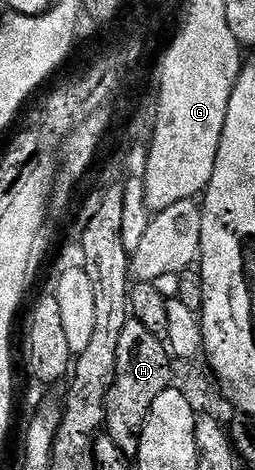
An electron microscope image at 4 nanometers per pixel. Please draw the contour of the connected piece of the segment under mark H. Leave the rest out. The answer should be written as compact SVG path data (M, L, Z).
M129 320L123 327L123 336L119 338L119 351L115 355L115 379L111 383L111 391L105 404L104 432L112 437L113 442L126 451L135 451L141 442L143 427L147 423L147 415L151 411L151 403L155 403L155 395L163 395L163 391L174 384L171 354L162 338L151 335L143 323Z

